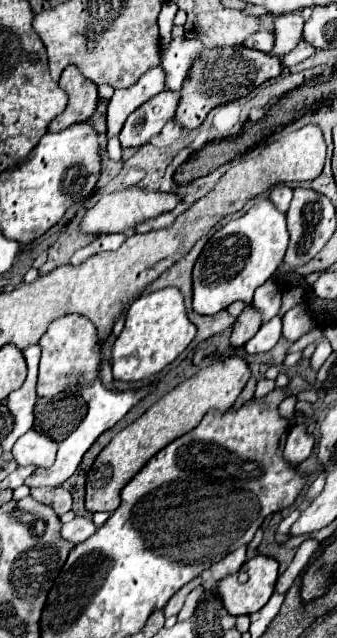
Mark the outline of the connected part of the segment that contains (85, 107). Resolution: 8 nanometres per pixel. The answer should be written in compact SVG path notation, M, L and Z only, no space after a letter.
M71 66L67 70L63 70L59 86L69 94L69 104L65 108L63 114L59 114L51 124L49 124L49 132L61 132L77 122L85 122L93 116L95 108L97 108L97 86L89 84L87 78L83 78L83 74Z

